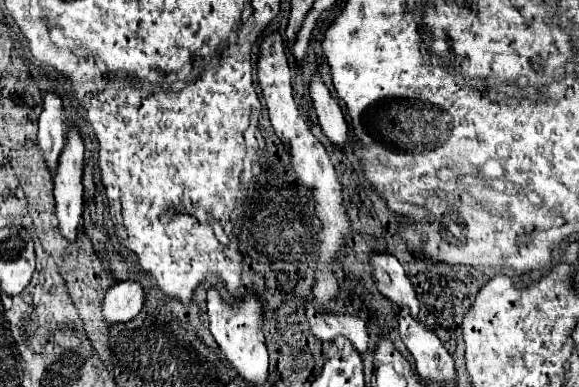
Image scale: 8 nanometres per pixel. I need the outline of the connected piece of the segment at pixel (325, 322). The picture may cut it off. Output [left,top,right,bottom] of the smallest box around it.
[306,306,368,356]

